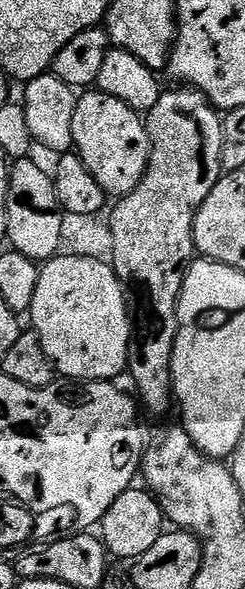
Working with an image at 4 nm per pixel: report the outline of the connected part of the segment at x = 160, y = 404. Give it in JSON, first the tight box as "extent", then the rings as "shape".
{"extent":[107,85,224,415],"shape":[[[180,85],[175,88],[177,91],[165,90],[158,97],[158,105],[154,105],[154,109],[146,112],[146,126],[148,129],[148,140],[152,143],[150,149],[150,157],[148,158],[148,168],[142,177],[142,181],[138,181],[138,185],[129,193],[119,200],[120,203],[113,209],[112,215],[107,216],[108,227],[112,231],[112,242],[110,244],[110,262],[116,271],[116,276],[119,277],[120,282],[124,284],[125,288],[136,299],[134,307],[140,310],[140,323],[138,319],[138,326],[132,332],[132,340],[128,346],[128,370],[127,374],[132,375],[132,383],[136,386],[135,394],[138,396],[139,402],[152,415],[164,415],[168,410],[173,410],[174,396],[172,393],[172,354],[174,353],[174,341],[176,340],[176,310],[178,309],[178,301],[180,300],[180,290],[184,284],[184,275],[188,271],[188,264],[194,259],[194,244],[192,241],[192,226],[196,220],[198,209],[202,205],[202,201],[210,193],[210,189],[214,189],[214,185],[220,180],[222,174],[222,164],[220,161],[220,154],[224,148],[224,125],[222,122],[222,115],[217,108],[213,107],[208,99],[201,91],[196,90],[195,87],[187,85]]]}

